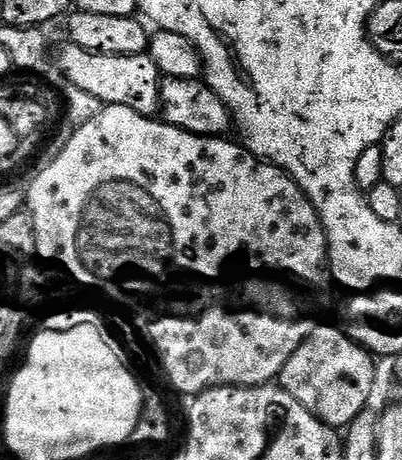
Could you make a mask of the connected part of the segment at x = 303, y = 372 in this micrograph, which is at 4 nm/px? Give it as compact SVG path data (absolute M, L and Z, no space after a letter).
M321 323L291 359L287 359L279 384L323 424L348 427L370 404L369 396L377 381L377 369L373 364L373 354L351 340L344 328L337 326L336 329L333 325Z

